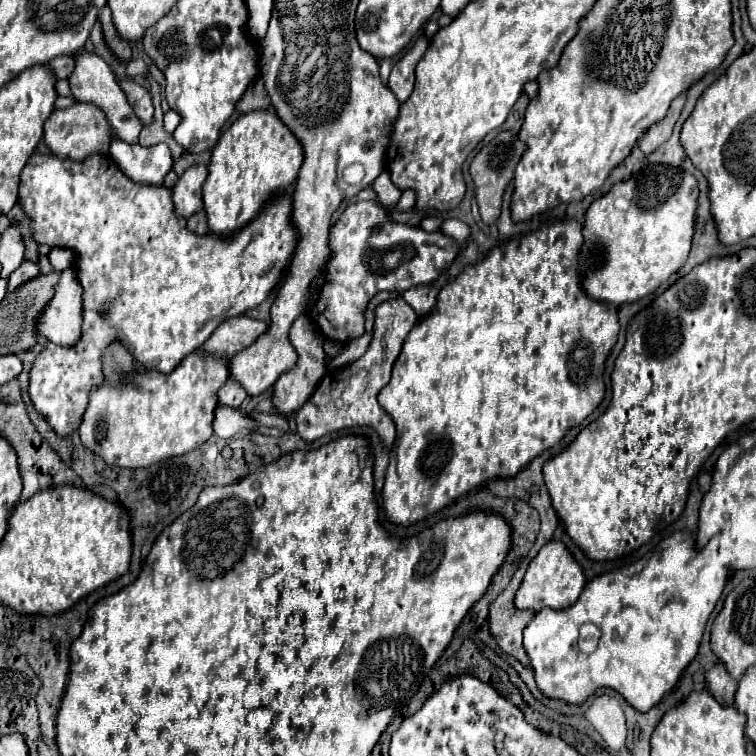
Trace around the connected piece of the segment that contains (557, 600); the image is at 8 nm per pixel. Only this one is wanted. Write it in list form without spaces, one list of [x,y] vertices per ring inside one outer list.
[[[550,541],[530,561],[528,571],[524,573],[520,589],[514,597],[514,605],[516,605],[516,609],[532,609],[532,611],[540,611],[542,607],[566,609],[566,607],[574,605],[578,595],[582,593],[584,583],[586,583],[586,577],[582,573],[582,567],[568,553],[566,545],[562,541]]]

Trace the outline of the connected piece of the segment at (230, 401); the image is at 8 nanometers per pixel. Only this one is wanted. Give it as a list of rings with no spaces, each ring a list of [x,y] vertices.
[[[228,377],[226,383],[218,389],[218,403],[224,407],[240,407],[240,403],[246,399],[246,391],[244,387],[234,379]]]

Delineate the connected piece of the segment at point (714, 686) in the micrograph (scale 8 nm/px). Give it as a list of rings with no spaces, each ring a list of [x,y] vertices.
[[[716,663],[714,667],[710,667],[706,671],[706,685],[708,691],[712,693],[712,697],[716,697],[716,701],[724,707],[734,705],[734,693],[738,683],[728,675],[726,667],[722,663]]]

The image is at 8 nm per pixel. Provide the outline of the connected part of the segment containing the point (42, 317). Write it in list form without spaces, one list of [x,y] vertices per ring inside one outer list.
[[[72,269],[60,273],[54,295],[36,319],[36,333],[58,345],[70,345],[80,337],[82,289]]]

